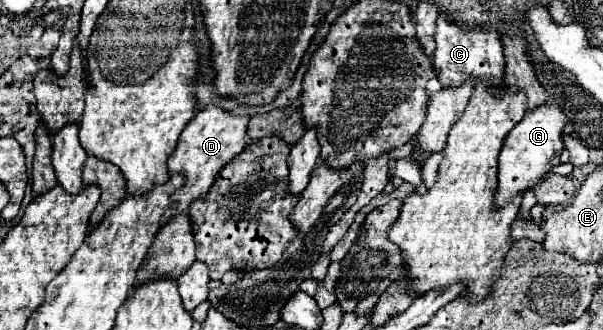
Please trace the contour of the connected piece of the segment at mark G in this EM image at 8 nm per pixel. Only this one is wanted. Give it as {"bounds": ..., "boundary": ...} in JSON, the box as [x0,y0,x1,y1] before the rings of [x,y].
{"bounds":[496,103,568,205],"boundary":[[[544,103],[524,115],[524,119],[508,133],[504,139],[504,147],[498,157],[498,191],[496,205],[508,203],[516,193],[530,189],[538,183],[538,177],[546,175],[554,165],[560,163],[560,155],[564,151],[562,131],[568,123],[566,113],[556,103]]]}

